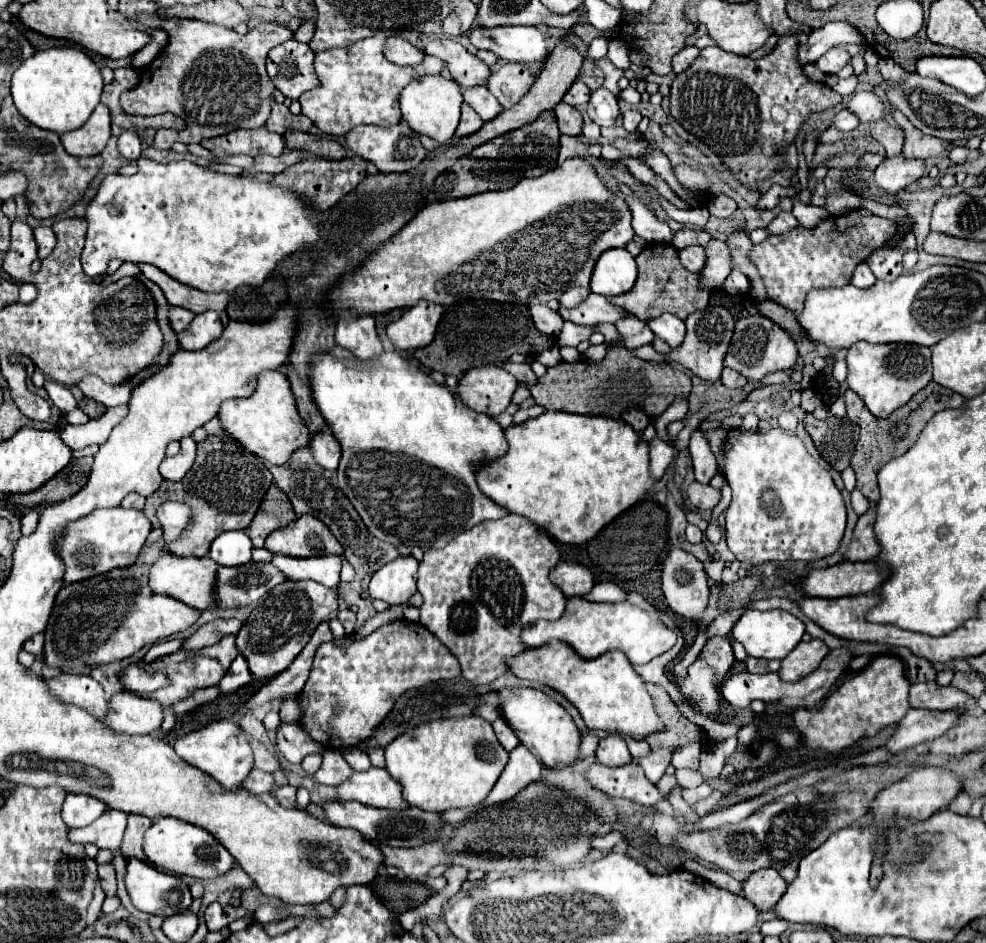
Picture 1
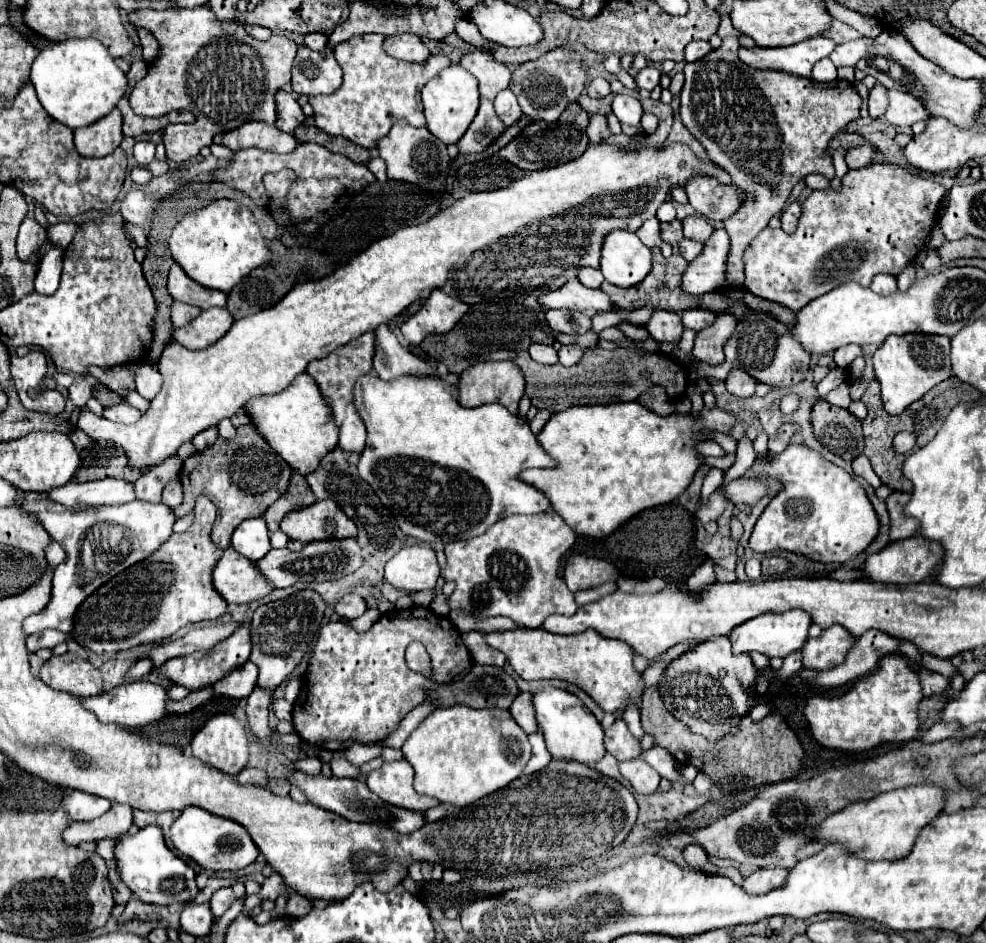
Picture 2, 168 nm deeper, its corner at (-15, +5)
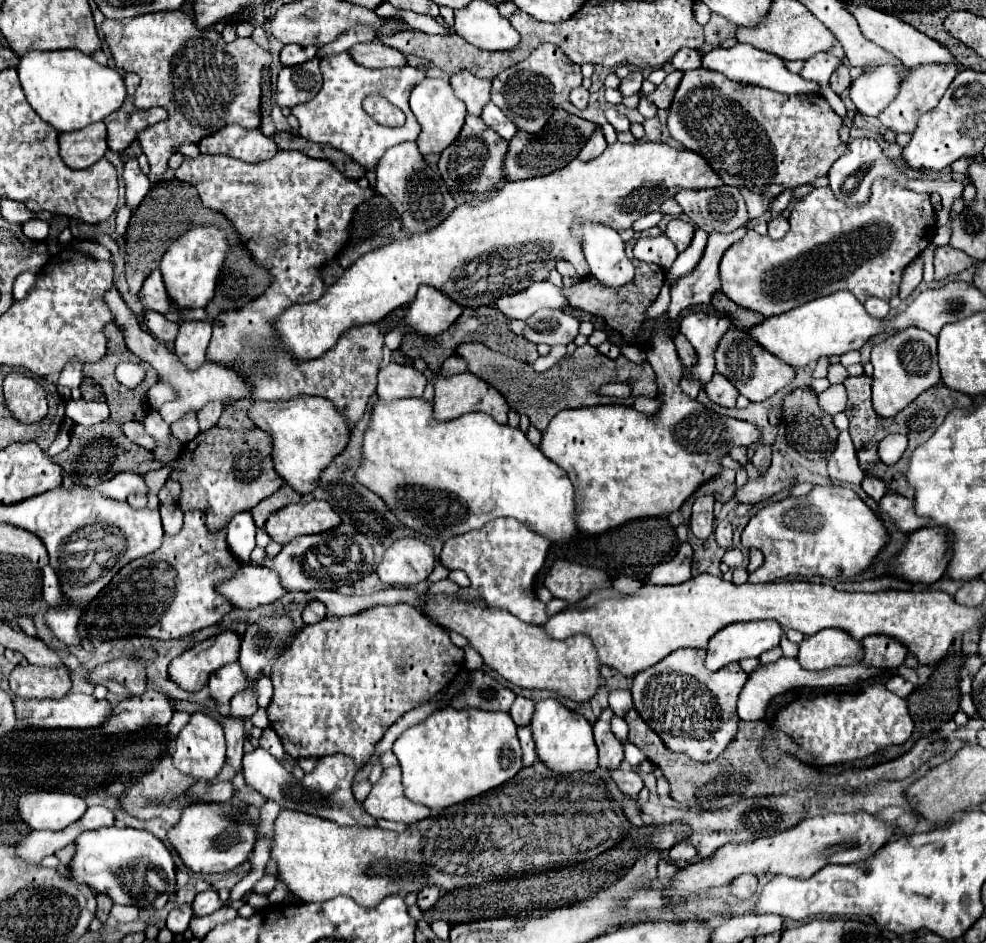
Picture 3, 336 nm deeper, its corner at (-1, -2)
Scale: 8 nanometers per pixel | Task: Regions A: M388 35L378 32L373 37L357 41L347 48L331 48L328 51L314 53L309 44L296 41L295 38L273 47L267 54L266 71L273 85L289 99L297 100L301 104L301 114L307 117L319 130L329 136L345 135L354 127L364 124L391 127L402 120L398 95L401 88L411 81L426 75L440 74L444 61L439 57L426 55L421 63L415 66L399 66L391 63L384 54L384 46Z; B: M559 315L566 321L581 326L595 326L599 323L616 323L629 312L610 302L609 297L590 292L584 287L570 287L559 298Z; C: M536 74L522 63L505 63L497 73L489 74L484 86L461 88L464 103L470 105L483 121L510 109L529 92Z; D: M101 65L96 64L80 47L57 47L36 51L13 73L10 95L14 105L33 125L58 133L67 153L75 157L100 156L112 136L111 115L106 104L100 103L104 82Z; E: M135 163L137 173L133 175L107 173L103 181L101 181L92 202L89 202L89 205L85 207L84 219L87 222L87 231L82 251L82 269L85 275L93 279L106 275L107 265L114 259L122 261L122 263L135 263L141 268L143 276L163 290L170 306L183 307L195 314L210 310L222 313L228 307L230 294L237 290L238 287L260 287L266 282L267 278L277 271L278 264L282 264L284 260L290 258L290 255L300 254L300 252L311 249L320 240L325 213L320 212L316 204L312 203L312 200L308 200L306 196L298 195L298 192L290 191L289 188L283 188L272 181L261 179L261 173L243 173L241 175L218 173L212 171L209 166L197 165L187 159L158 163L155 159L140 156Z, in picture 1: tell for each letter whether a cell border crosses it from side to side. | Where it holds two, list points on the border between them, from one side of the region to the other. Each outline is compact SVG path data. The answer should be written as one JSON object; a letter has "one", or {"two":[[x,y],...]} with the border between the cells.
{"A":{"two":[[316,54],[313,57],[313,70],[317,77],[317,85],[306,90],[298,100]]},"B":{"two":[[590,292],[576,306],[561,306]]},"C":{"two":[[483,86],[494,97],[504,108]]},"D":{"two":[[99,101],[81,126],[72,130],[66,130],[59,137]]},"E":{"two":[[138,264],[153,264],[177,280],[205,292],[226,290],[230,293]]}}

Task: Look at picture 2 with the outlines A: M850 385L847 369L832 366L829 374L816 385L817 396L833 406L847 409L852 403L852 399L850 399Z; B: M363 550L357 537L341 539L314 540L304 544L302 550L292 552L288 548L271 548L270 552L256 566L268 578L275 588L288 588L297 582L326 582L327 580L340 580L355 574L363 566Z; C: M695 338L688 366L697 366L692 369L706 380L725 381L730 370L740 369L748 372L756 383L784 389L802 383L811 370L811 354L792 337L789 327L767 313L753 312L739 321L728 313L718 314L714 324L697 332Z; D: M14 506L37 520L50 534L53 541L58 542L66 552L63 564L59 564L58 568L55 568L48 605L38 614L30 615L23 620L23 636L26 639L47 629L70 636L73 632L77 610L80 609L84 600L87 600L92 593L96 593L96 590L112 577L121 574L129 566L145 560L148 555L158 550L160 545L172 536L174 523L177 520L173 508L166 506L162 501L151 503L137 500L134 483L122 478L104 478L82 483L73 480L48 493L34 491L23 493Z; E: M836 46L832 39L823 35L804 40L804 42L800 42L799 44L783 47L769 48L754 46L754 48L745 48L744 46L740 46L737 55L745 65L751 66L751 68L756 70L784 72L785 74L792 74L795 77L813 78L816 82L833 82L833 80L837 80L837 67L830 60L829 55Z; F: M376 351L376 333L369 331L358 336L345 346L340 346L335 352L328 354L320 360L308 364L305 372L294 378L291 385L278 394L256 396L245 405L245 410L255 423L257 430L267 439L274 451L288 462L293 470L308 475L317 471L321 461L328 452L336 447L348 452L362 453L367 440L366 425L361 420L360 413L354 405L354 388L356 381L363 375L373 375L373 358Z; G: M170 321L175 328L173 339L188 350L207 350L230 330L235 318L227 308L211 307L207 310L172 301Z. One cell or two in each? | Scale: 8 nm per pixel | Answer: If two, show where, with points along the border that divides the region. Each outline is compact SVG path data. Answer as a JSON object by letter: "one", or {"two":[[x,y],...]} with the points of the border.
{"A":{"two":[[849,381],[843,381],[820,397]]},"B":"one","C":{"two":[[737,321],[732,333],[723,343],[724,360],[721,363],[713,366],[692,357]]},"D":{"two":[[47,493],[52,500],[63,505],[83,508],[124,503],[135,499]]},"E":{"two":[[828,57],[821,57],[813,64],[812,77]]},"F":{"two":[[304,372],[315,381],[321,395],[332,409],[333,418],[338,428],[338,446]]},"G":{"two":[[202,311],[185,325],[175,329]]}}

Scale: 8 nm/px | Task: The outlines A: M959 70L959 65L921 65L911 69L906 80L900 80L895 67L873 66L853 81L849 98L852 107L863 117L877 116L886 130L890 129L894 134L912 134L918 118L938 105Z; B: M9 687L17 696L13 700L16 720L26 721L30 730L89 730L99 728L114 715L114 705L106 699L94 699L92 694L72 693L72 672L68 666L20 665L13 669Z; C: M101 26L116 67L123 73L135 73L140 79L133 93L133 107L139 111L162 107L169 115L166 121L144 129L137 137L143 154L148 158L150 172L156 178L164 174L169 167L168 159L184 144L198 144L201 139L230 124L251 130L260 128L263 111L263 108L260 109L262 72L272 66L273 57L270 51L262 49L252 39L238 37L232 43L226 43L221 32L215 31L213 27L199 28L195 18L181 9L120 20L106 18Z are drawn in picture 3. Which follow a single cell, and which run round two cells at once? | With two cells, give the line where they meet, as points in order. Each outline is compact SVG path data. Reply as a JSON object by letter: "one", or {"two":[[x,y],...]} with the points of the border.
{"A":{"two":[[901,80],[896,95],[876,115]]},"B":{"two":[[70,693],[57,698],[17,697]]},"C":"one"}

